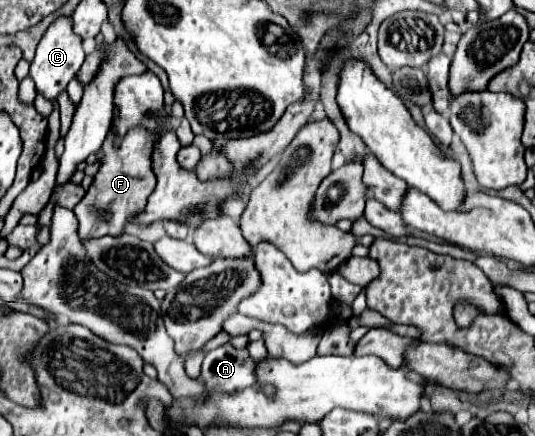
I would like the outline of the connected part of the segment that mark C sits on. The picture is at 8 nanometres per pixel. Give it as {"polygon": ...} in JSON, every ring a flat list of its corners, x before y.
{"polygon":[[59,16,43,34,43,38,37,46,37,54,35,54,35,60,31,64,29,76,35,80,35,88,39,92,43,92,45,98,55,100,57,94,63,92,67,88,69,80,77,74,83,60,85,60,85,54,83,54,83,48,81,48,81,38,77,38,77,34,73,34,71,18]]}

